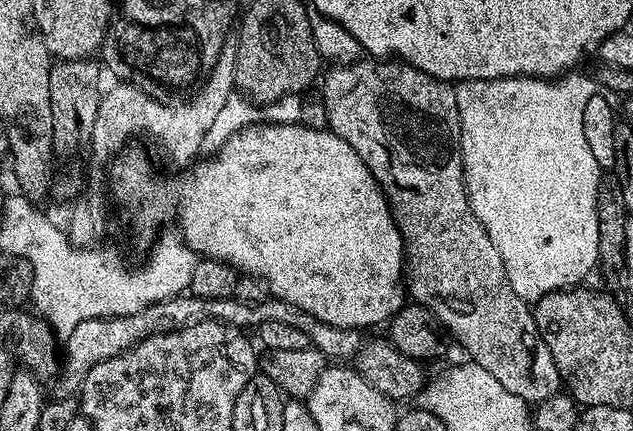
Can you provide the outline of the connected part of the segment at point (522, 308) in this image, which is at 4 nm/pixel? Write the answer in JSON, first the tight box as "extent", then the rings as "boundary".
{"extent":[320,57,564,405],"boundary":[[[366,57],[361,61],[355,61],[349,65],[334,65],[329,68],[331,71],[325,72],[321,80],[322,95],[320,101],[326,106],[329,130],[340,136],[356,153],[360,153],[360,161],[368,165],[372,177],[377,181],[386,195],[386,202],[390,204],[391,211],[394,212],[394,223],[402,235],[402,246],[404,248],[404,287],[408,292],[409,298],[413,302],[424,305],[436,316],[447,329],[458,338],[458,343],[467,351],[469,358],[475,363],[488,369],[493,377],[496,377],[500,384],[509,394],[515,394],[529,405],[537,405],[559,394],[563,390],[564,384],[560,373],[556,369],[556,361],[552,361],[552,353],[548,353],[548,345],[544,345],[544,337],[540,337],[540,329],[534,320],[534,312],[531,304],[525,303],[520,297],[516,297],[516,289],[508,281],[508,273],[504,269],[504,261],[500,261],[500,249],[492,245],[492,237],[480,225],[472,205],[468,201],[466,192],[466,178],[462,172],[462,130],[460,129],[460,109],[456,105],[455,84],[445,83],[442,79],[432,77],[420,69],[411,67],[401,61],[375,61],[373,58]]]}

